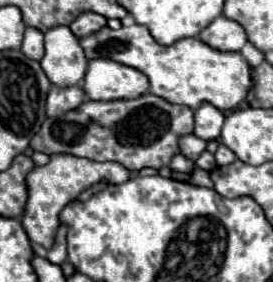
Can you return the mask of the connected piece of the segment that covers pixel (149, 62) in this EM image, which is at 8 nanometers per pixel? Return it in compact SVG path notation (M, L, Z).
M132 24L118 30L104 26L86 38L78 38L78 42L88 60L110 58L124 66L136 68L150 80L152 94L172 104L184 104L192 110L196 110L202 102L210 102L218 110L234 110L240 102L244 102L244 96L252 86L250 66L242 62L242 56L238 52L216 52L200 38L184 38L172 46L160 46L150 36L148 28Z

